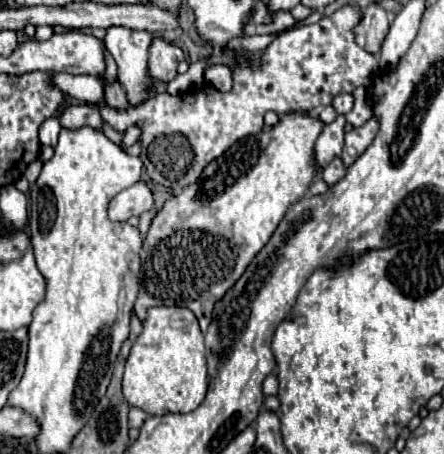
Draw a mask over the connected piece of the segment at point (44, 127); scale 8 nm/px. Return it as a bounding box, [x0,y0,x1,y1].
[39,120,61,148]

